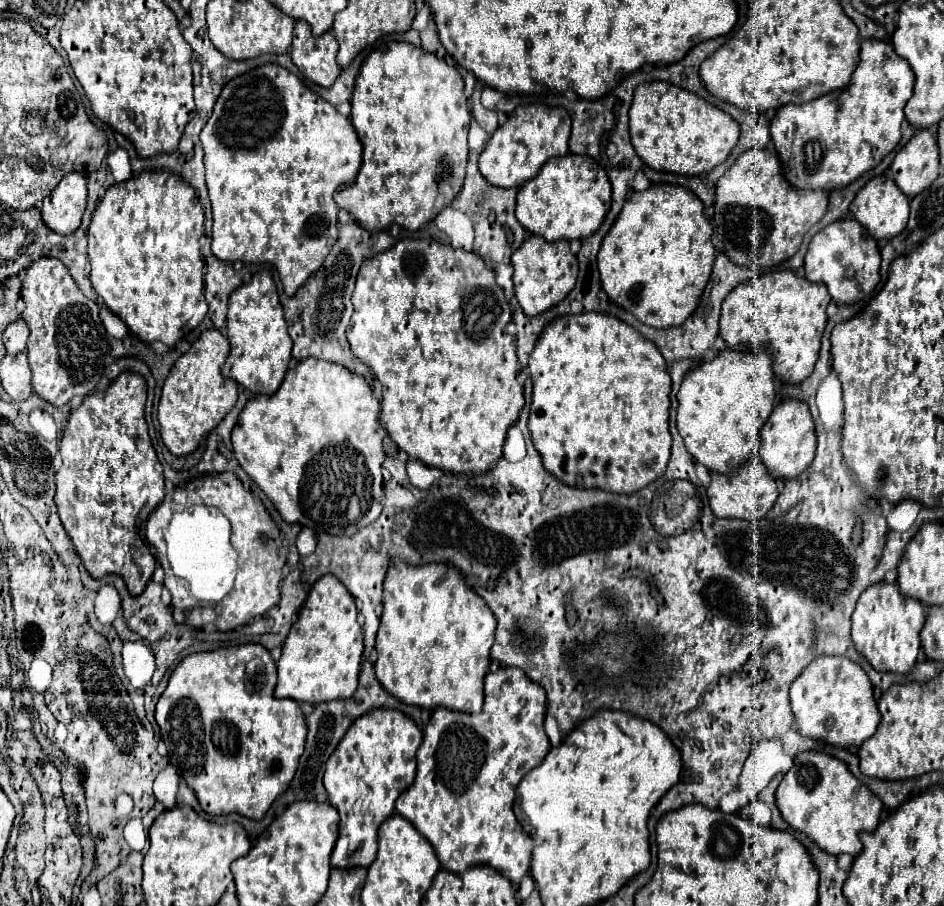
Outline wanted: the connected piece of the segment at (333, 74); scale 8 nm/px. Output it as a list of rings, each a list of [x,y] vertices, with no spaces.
[[[304,20],[296,22],[290,56],[304,78],[324,88],[332,86],[342,70],[336,64],[336,52],[338,52],[338,42],[332,32],[326,32],[322,36],[312,36],[308,22]]]

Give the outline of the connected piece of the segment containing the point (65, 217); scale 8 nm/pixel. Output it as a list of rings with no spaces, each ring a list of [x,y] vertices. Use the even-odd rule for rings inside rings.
[[[70,172],[60,180],[44,206],[40,206],[44,224],[58,234],[72,234],[80,226],[86,208],[86,178],[80,172]]]

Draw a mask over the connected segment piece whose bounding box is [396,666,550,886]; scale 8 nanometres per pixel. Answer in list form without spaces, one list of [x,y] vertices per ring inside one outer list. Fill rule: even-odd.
[[[500,666],[496,670],[490,670],[486,674],[486,700],[484,700],[484,708],[480,714],[466,714],[466,712],[456,712],[456,710],[448,710],[448,708],[436,708],[432,712],[432,718],[430,722],[426,724],[424,728],[424,738],[422,738],[422,744],[418,748],[418,772],[416,772],[416,780],[414,784],[410,786],[410,790],[404,790],[400,794],[400,798],[396,800],[396,812],[400,816],[404,816],[408,822],[414,824],[414,828],[432,844],[432,848],[436,850],[436,856],[442,864],[442,868],[450,870],[450,872],[460,872],[460,870],[466,870],[470,866],[476,866],[476,864],[488,864],[488,866],[494,866],[496,870],[504,872],[504,876],[508,876],[512,880],[514,886],[520,884],[522,876],[528,872],[530,868],[530,856],[532,856],[532,840],[530,836],[524,832],[524,828],[520,826],[520,822],[516,820],[514,816],[514,798],[516,798],[516,788],[520,784],[520,780],[532,770],[536,768],[542,758],[548,754],[550,750],[550,740],[544,732],[544,716],[546,716],[546,692],[540,684],[532,682],[520,668],[514,668],[514,666]]]

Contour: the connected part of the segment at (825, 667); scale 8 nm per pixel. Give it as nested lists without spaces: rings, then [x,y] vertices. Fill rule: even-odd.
[[[818,656],[790,686],[790,706],[798,732],[834,746],[850,748],[868,740],[880,722],[874,688],[868,674],[846,656]]]

